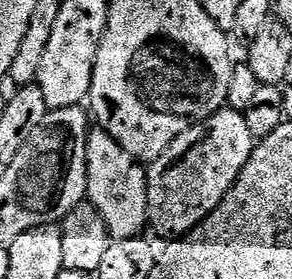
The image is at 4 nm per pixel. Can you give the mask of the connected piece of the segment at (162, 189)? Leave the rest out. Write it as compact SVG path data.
M240 108L220 109L203 123L179 135L165 154L148 166L148 228L168 239L188 237L195 226L202 225L223 203L243 167L247 167L254 148L255 138Z

